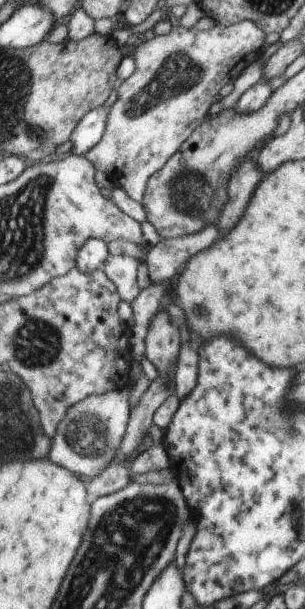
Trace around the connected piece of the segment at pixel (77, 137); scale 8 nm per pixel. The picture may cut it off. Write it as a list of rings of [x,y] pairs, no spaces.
[[[99,107],[88,112],[80,123],[73,129],[70,136],[72,142],[72,153],[78,157],[86,154],[101,140],[104,133],[108,109]]]

